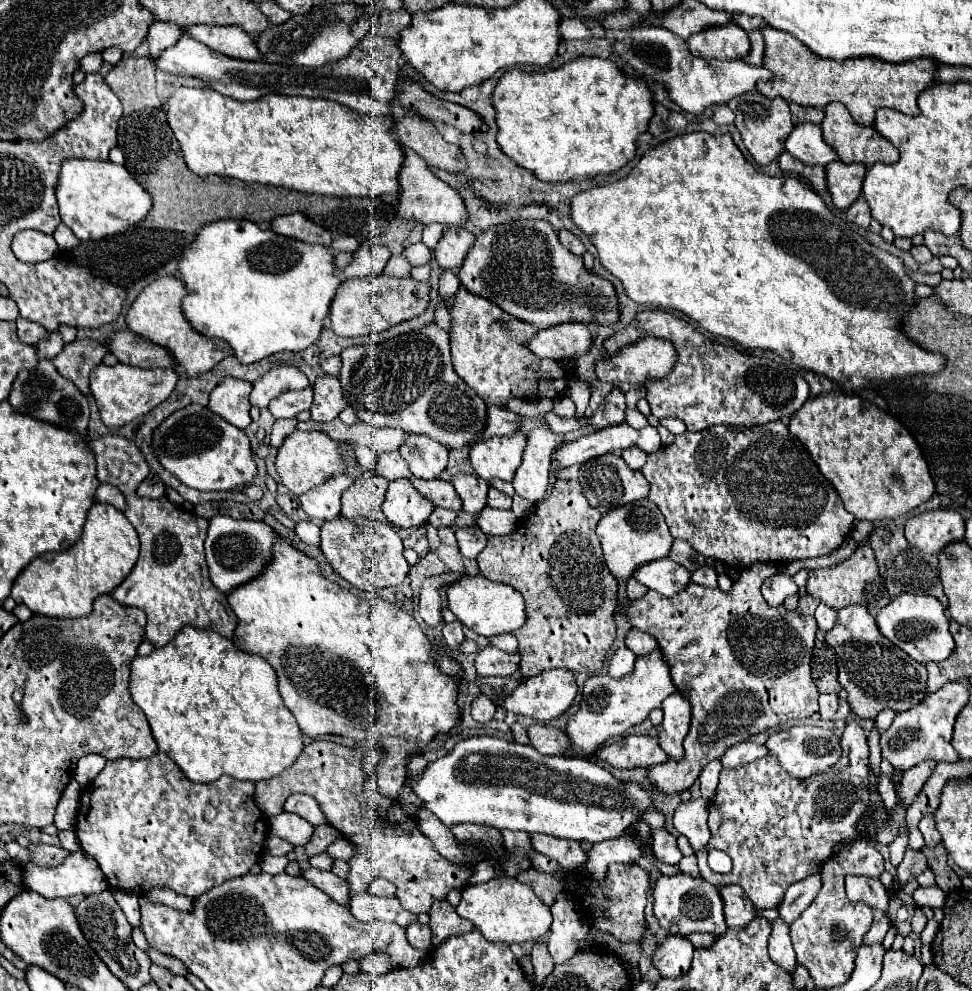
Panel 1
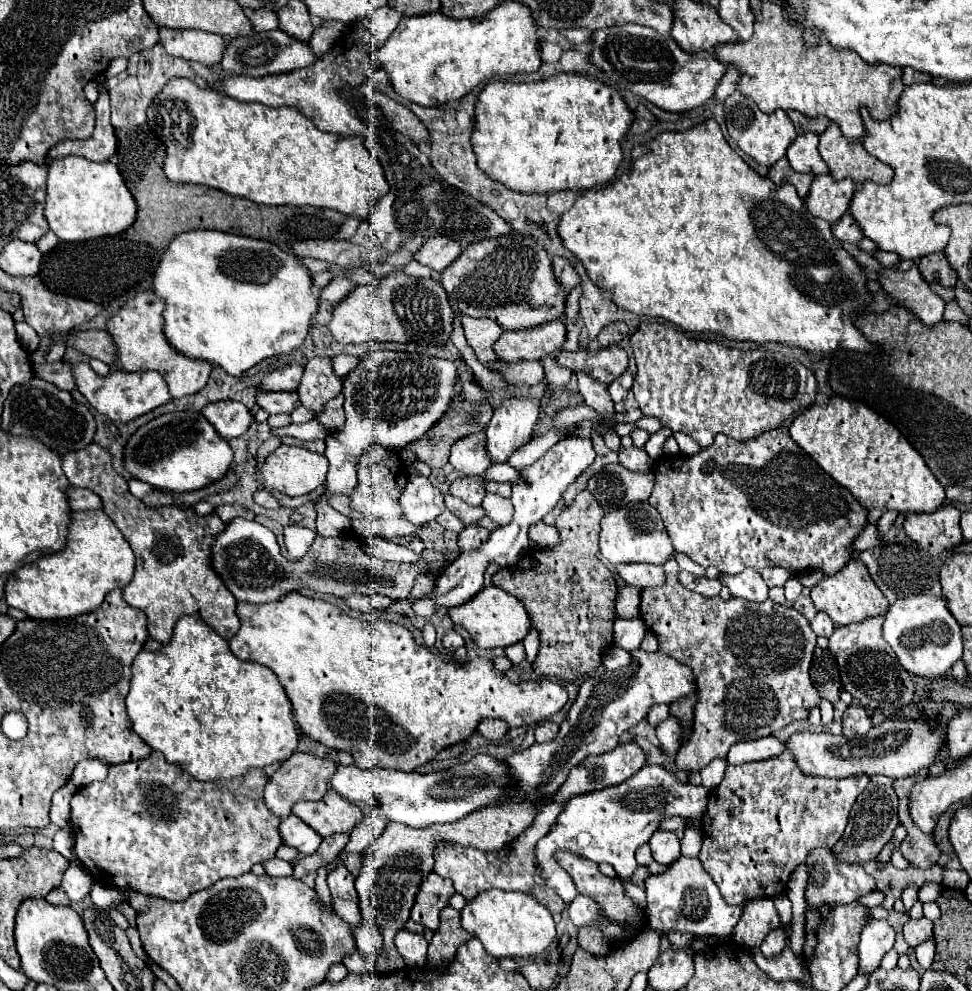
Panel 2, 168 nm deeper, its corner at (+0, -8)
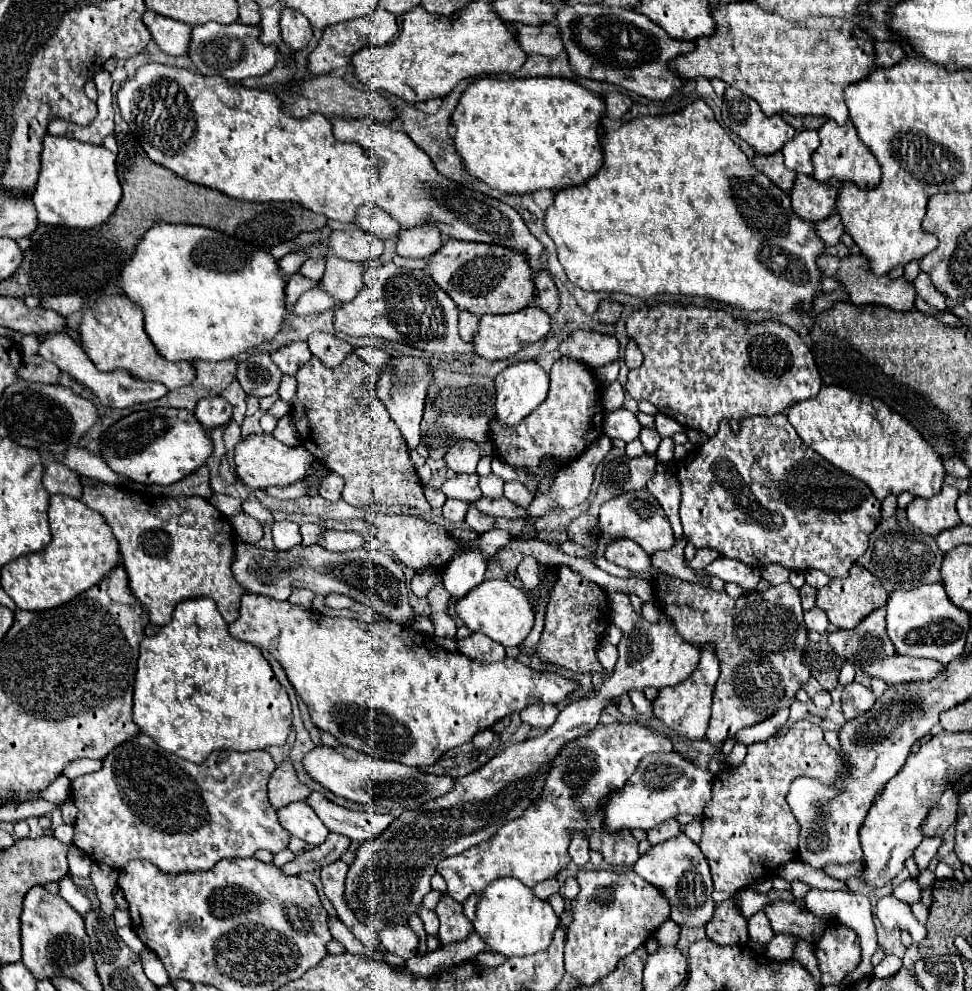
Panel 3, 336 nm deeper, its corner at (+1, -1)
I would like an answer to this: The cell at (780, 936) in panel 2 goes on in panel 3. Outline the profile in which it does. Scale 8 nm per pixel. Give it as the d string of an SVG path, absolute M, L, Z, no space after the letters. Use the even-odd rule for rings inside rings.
M755 913L753 917L749 917L749 939L753 939L755 943L769 943L773 939L773 931L769 925L769 919L765 913Z

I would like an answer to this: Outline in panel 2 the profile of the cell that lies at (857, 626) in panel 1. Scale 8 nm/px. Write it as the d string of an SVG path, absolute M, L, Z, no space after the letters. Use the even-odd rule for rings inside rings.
M868 618L848 626L840 626L830 636L830 652L836 656L840 668L842 688L854 696L854 700L868 710L882 710L884 714L910 704L916 696L914 676L902 668L894 650L882 638L882 620Z

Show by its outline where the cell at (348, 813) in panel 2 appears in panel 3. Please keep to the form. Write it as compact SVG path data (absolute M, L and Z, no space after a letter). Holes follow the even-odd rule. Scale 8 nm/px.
M311 793L307 803L333 833L341 833L353 843L365 843L369 839L375 839L393 821L393 815L375 815L367 811L351 811L339 807L319 793Z

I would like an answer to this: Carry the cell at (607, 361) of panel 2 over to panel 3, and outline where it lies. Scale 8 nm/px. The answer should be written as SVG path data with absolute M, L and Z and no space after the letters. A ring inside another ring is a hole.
M575 331L559 343L561 355L577 357L581 363L597 369L619 357L619 343L615 335L599 331Z

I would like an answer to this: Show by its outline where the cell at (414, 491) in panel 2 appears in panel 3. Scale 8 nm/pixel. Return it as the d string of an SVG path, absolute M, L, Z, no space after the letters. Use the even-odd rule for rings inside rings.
M425 489L425 497L433 509L441 509L445 503L445 493L441 489Z

